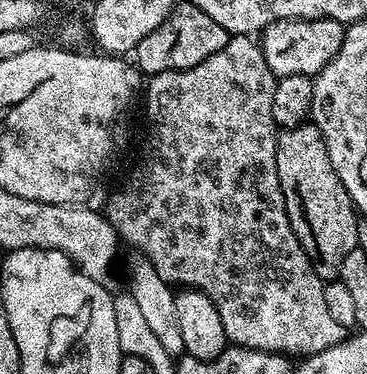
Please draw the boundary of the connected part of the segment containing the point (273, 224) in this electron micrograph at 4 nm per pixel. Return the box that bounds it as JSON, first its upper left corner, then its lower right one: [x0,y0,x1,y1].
[104,35,339,358]

